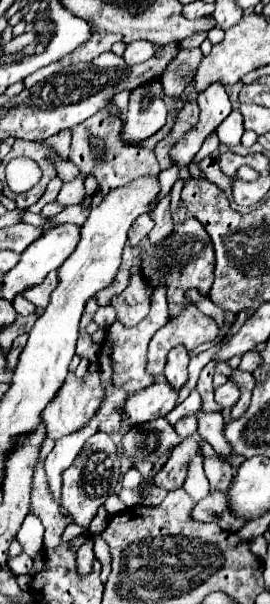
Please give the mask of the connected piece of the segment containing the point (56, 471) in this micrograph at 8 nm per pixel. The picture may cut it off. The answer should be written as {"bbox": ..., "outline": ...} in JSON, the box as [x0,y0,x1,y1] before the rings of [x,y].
{"bbox":[46,424,90,502],"outline":[[[90,424],[80,430],[78,434],[60,438],[52,452],[46,456],[46,478],[48,478],[48,488],[54,496],[56,502],[60,502],[60,486],[62,486],[62,472],[74,462],[78,452],[82,450],[84,442],[90,438]]]}

